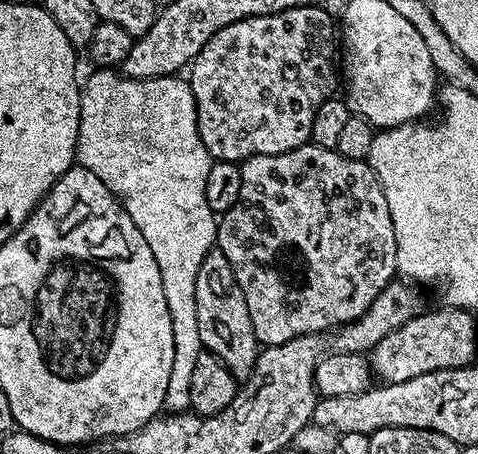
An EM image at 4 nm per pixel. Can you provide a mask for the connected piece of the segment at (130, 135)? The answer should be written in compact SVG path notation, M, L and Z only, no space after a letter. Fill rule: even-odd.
M95 68L93 72L94 74L87 81L85 78L84 84L81 86L82 106L80 107L80 131L78 132L76 161L88 171L92 171L92 175L96 175L96 179L100 179L100 183L104 183L104 187L108 187L108 191L122 202L122 206L126 208L126 214L132 219L132 223L136 223L140 235L144 235L144 243L148 243L148 247L152 247L152 259L156 259L156 267L160 267L160 279L164 283L164 299L168 299L168 311L172 315L172 343L174 344L172 375L168 375L168 391L164 391L164 409L167 414L185 413L190 409L188 390L192 383L192 370L196 367L196 355L200 355L204 351L200 343L200 323L196 323L196 271L200 271L200 263L204 263L204 259L209 255L210 250L215 248L218 239L216 214L208 207L208 199L206 198L206 180L212 158L200 139L196 103L192 95L192 87L185 76L171 75L169 77L136 79L112 69Z

